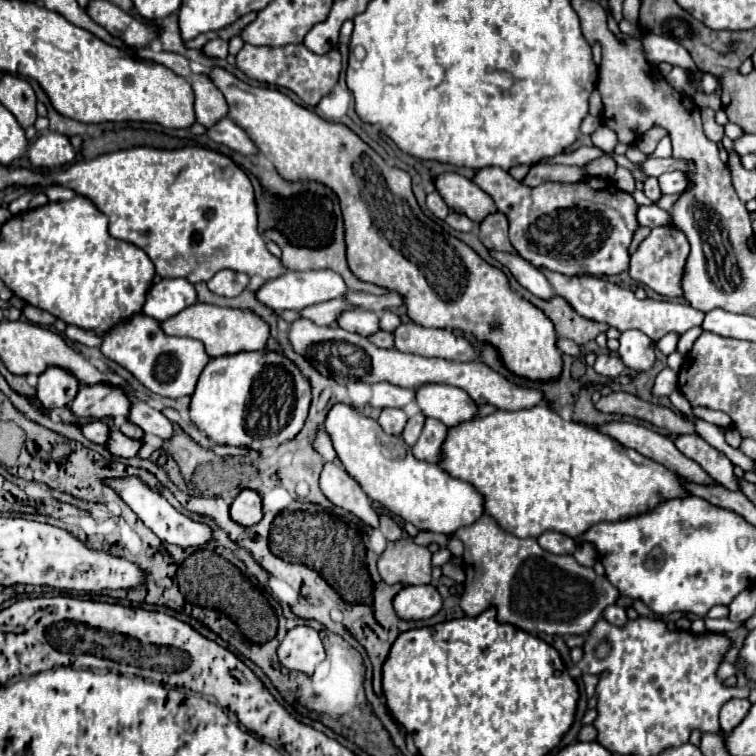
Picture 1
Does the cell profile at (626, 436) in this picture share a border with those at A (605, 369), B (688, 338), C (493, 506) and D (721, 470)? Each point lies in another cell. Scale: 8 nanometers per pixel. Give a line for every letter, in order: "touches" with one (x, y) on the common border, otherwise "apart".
A: apart
B: apart
C: touches (634, 450)
D: touches (693, 460)

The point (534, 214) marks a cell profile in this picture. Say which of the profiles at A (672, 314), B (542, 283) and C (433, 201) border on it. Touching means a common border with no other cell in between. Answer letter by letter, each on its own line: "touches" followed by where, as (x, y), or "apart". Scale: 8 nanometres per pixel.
A: touches (559, 272)
B: touches (527, 261)
C: apart

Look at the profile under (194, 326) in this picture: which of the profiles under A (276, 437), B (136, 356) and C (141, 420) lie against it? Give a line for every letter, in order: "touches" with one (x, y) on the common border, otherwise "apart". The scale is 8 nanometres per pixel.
A: touches (237, 353)
B: touches (185, 336)
C: apart

